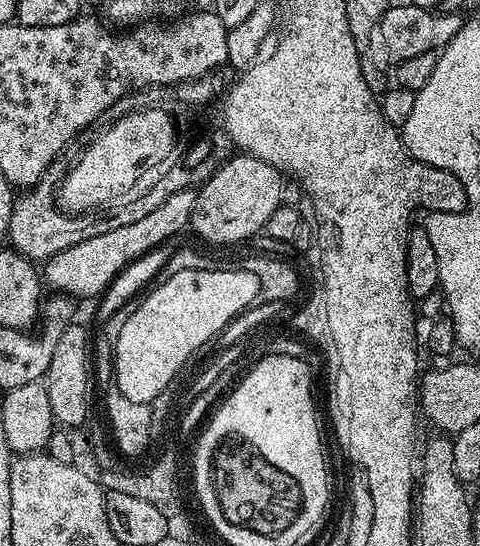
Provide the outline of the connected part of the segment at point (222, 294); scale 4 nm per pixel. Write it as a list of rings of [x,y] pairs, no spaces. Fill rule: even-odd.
[[[188,265],[185,271],[176,271],[169,279],[163,279],[135,304],[134,313],[123,326],[115,345],[114,383],[123,395],[130,397],[130,401],[149,405],[154,404],[152,395],[156,395],[156,391],[160,391],[168,379],[172,379],[172,371],[180,367],[184,355],[189,355],[192,347],[204,343],[204,339],[208,339],[208,335],[212,335],[212,331],[216,331],[216,327],[220,327],[220,323],[224,323],[232,311],[240,311],[240,307],[252,299],[252,291],[256,291],[256,278],[253,275],[231,275],[225,269],[217,274],[204,275],[204,271],[194,265]]]

